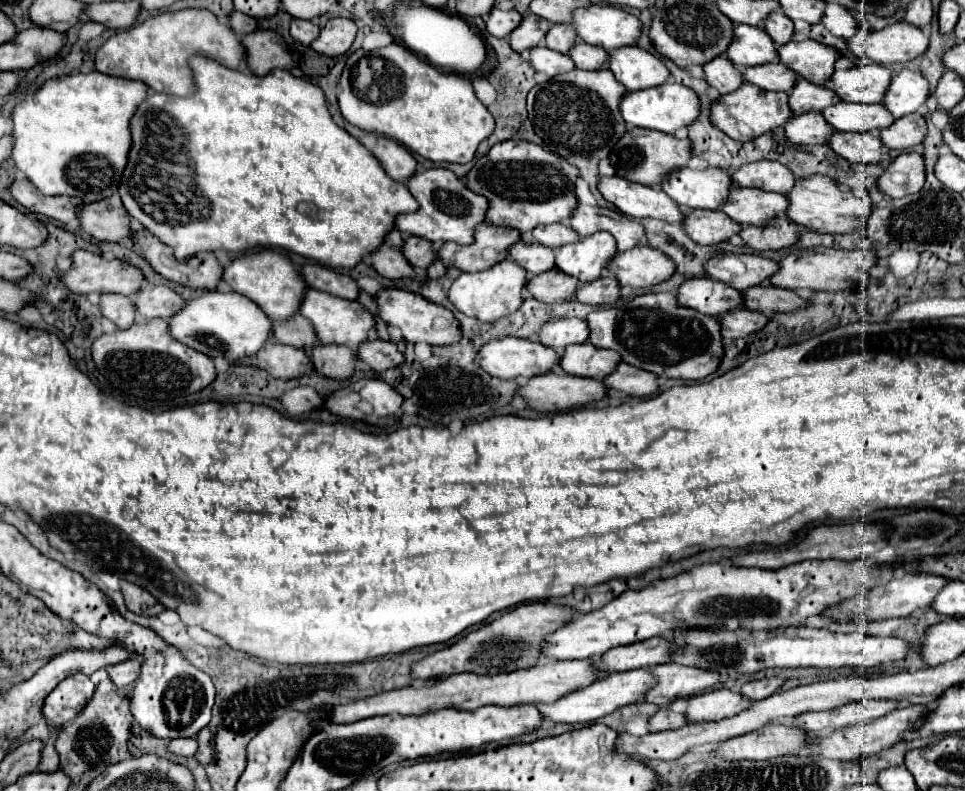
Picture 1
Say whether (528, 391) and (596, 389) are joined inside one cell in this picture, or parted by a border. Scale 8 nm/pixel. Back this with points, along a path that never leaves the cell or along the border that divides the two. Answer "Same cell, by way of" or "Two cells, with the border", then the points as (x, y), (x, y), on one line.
Same cell, by way of (562, 395)

